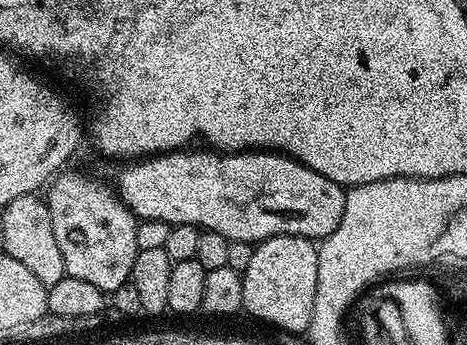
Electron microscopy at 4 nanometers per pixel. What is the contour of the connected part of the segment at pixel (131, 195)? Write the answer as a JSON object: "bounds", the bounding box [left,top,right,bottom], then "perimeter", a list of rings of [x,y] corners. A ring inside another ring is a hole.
{"bounds":[114,152,345,243],"perimeter":[[[188,152],[157,153],[125,164],[128,166],[114,185],[120,200],[137,219],[163,221],[169,227],[194,225],[218,231],[228,241],[253,243],[282,235],[319,242],[342,221],[345,186],[318,175],[287,153]]]}

